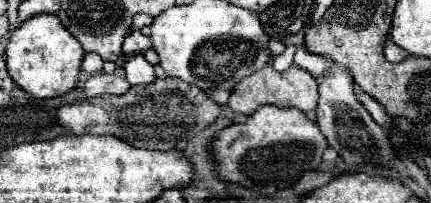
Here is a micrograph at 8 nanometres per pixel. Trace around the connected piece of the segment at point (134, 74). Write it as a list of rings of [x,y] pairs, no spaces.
[[[131,54],[127,56],[127,62],[123,64],[127,72],[127,80],[137,86],[137,84],[151,84],[155,80],[153,66],[143,58],[143,54]]]

